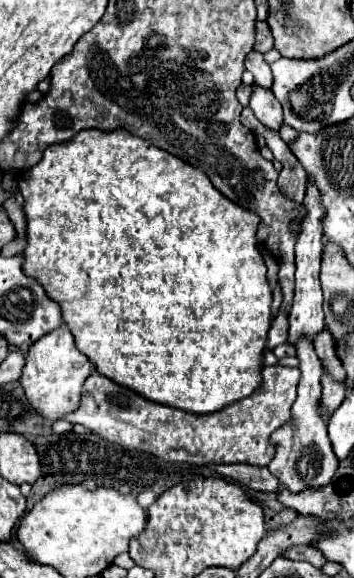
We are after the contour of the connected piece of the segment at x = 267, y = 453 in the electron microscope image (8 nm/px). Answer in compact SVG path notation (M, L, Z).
M263 367L263 385L249 395L247 399L241 399L239 403L227 405L219 413L211 415L193 415L187 411L179 411L167 405L159 405L153 401L143 399L141 395L133 393L127 387L117 385L115 381L103 377L101 373L93 371L87 381L83 383L83 393L81 393L81 405L77 411L71 411L63 415L63 419L71 423L85 425L105 441L117 443L123 449L129 451L145 451L151 453L163 461L179 461L179 463L193 463L193 465L217 465L217 463L247 463L247 465L257 465L265 467L273 455L275 455L275 445L269 441L271 433L277 431L281 425L291 421L291 405L295 403L297 397L297 381L299 381L299 369L291 367Z

